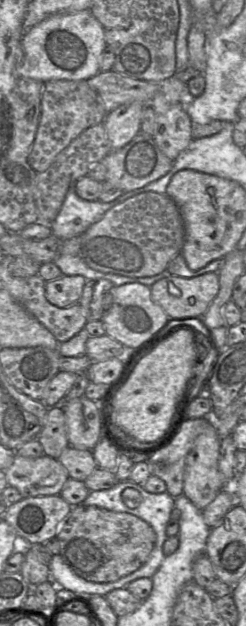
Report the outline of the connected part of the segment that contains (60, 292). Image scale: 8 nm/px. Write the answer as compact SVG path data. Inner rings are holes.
M62 275L58 279L46 282L47 300L60 308L67 308L78 303L87 279L81 275Z

